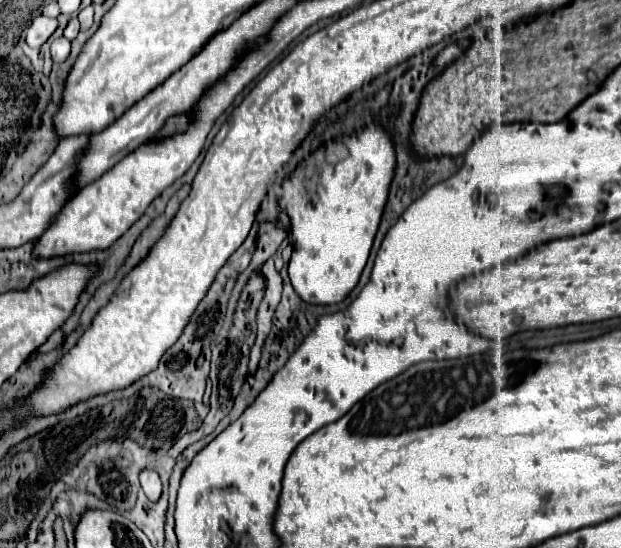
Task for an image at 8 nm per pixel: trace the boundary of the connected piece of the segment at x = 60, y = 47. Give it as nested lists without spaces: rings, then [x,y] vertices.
[[[64,36],[56,38],[51,44],[50,52],[54,63],[62,63],[62,60],[70,54],[70,42]]]

